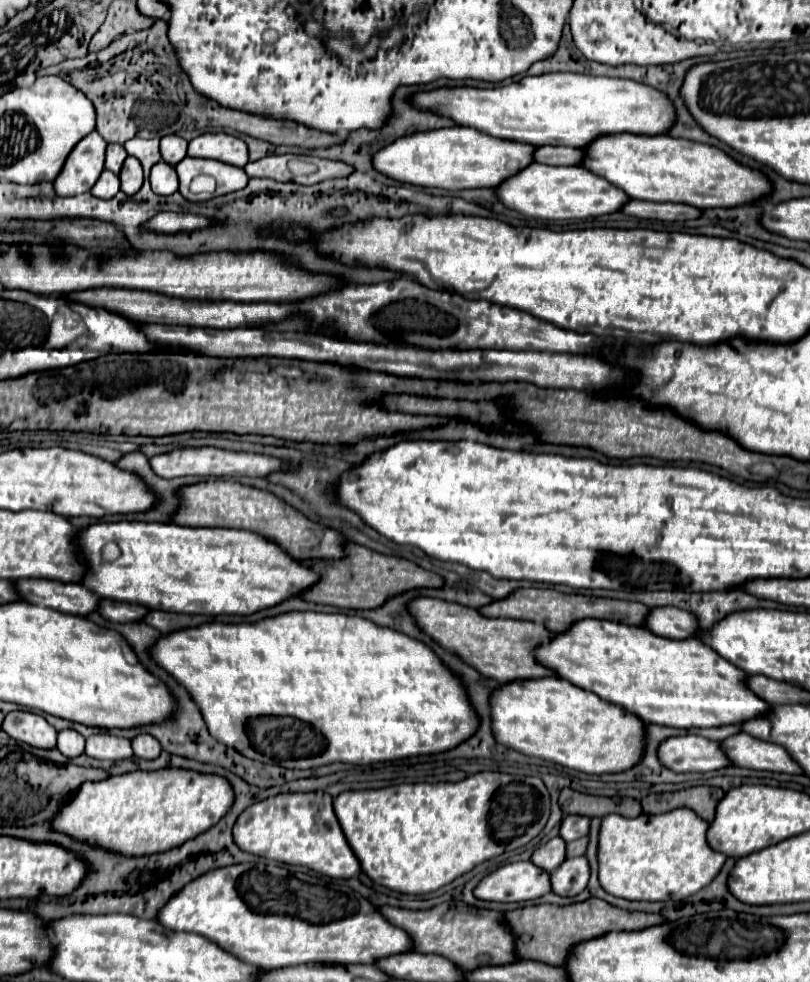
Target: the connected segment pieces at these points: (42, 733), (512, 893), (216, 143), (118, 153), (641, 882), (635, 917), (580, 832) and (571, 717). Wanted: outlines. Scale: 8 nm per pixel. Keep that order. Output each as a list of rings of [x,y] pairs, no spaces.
[[[12,711],[6,715],[2,729],[12,739],[36,749],[56,747],[56,729],[42,715],[30,711]]]
[[[530,861],[508,863],[488,873],[474,889],[474,897],[482,901],[522,903],[548,893],[548,873]]]
[[[204,133],[190,141],[188,145],[190,157],[206,157],[216,159],[228,165],[244,167],[248,163],[248,147],[242,139],[226,135],[226,133]]]
[[[114,143],[108,145],[108,149],[106,149],[106,169],[112,171],[112,173],[120,173],[126,157],[128,157],[128,153],[124,151],[122,145],[114,145]]]
[[[674,809],[662,815],[638,815],[634,819],[606,815],[598,837],[598,881],[602,889],[628,901],[682,901],[698,893],[718,875],[726,861],[726,855],[720,855],[708,847],[706,829],[708,823],[700,821],[700,817],[688,809]]]
[[[590,897],[582,903],[572,905],[532,905],[522,907],[516,911],[506,913],[506,921],[510,921],[510,927],[516,935],[516,953],[520,959],[534,959],[548,965],[562,965],[566,963],[570,951],[588,939],[602,937],[612,931],[640,931],[644,927],[654,927],[664,923],[666,919],[658,913],[632,913],[618,909],[602,899]]]
[[[564,815],[562,823],[560,823],[560,837],[564,841],[574,841],[578,837],[588,835],[588,817],[580,817],[580,815]]]
[[[560,677],[502,685],[490,703],[492,729],[500,743],[568,769],[590,775],[628,771],[640,763],[646,749],[646,723],[642,719]]]

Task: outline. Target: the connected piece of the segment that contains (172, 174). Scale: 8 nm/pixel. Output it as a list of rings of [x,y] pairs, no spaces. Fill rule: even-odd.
[[[160,161],[152,167],[150,183],[152,183],[152,191],[156,191],[158,195],[172,195],[178,191],[176,171],[174,171],[174,167],[170,167],[164,161]]]

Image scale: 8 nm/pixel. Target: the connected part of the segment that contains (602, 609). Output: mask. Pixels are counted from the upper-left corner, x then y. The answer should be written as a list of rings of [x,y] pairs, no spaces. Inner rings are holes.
[[[518,589],[510,597],[494,601],[486,607],[480,609],[484,617],[504,617],[504,619],[524,619],[524,621],[534,621],[542,623],[554,633],[564,633],[572,627],[572,623],[580,619],[608,619],[608,621],[618,621],[626,625],[636,625],[644,627],[644,619],[650,613],[650,607],[644,603],[634,603],[634,601],[618,601],[618,599],[598,599],[598,597],[584,597],[580,593],[560,593],[554,589]]]

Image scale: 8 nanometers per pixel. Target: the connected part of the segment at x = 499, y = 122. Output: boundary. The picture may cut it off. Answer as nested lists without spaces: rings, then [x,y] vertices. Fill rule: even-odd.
[[[546,73],[540,77],[524,77],[518,83],[510,83],[510,85],[502,85],[502,87],[492,87],[492,89],[474,89],[474,87],[460,87],[460,89],[436,89],[430,93],[418,93],[416,97],[412,97],[412,103],[416,103],[416,107],[426,107],[430,105],[432,111],[440,111],[452,119],[456,119],[458,125],[468,125],[474,127],[478,131],[484,131],[488,135],[500,137],[500,139],[512,139],[512,141],[522,141],[522,143],[530,143],[536,147],[542,145],[566,145],[566,147],[588,147],[596,137],[600,135],[618,135],[618,133],[634,133],[634,135],[666,135],[674,123],[676,123],[676,107],[672,105],[672,101],[668,99],[668,95],[664,91],[658,91],[650,85],[644,83],[636,83],[632,79],[614,79],[614,77],[592,77],[592,75],[582,75],[582,73]]]

